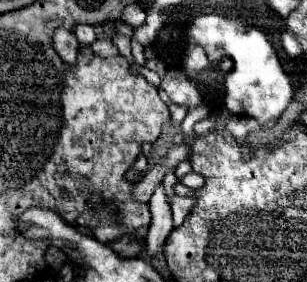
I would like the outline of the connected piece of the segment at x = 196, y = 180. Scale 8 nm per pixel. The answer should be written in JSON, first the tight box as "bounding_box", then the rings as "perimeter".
{"bounding_box":[180,172,204,190],"perimeter":[[[188,172],[186,176],[182,176],[182,178],[180,178],[180,182],[182,182],[184,186],[192,188],[192,190],[198,190],[198,188],[202,188],[202,186],[204,186],[204,178],[202,178],[200,174],[196,174],[196,172]]]}

